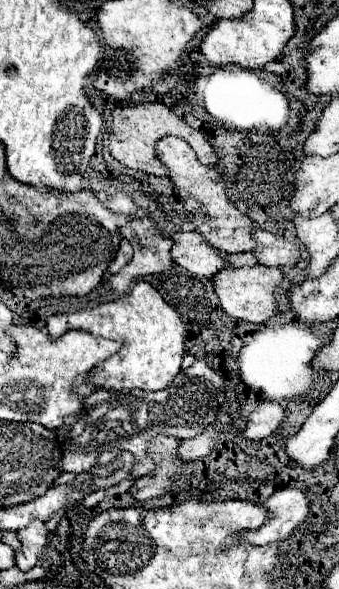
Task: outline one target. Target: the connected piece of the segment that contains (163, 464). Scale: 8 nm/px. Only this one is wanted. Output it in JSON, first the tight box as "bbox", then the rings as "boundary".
{"bbox":[128,434,182,502],"boundary":[[[164,434],[150,440],[148,454],[152,454],[156,468],[150,474],[138,478],[136,484],[128,488],[128,492],[136,500],[144,502],[144,500],[162,496],[166,492],[172,492],[172,484],[176,482],[176,472],[182,466],[180,458],[176,456],[176,448],[178,448],[178,440]]]}

